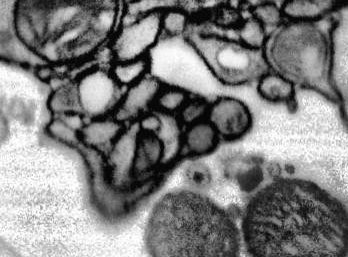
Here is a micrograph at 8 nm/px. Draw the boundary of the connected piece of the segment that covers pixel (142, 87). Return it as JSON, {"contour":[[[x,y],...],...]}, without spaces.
{"contour":[[[142,75],[138,81],[134,81],[130,85],[126,97],[120,101],[120,105],[112,113],[114,121],[126,123],[126,119],[128,121],[136,119],[142,113],[144,107],[148,107],[148,105],[152,105],[156,101],[160,89],[162,89],[162,85],[156,79],[152,79],[148,75]]]}

